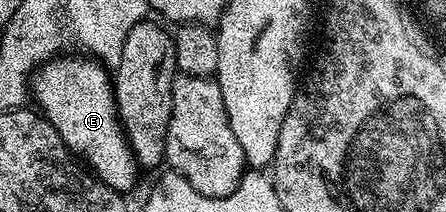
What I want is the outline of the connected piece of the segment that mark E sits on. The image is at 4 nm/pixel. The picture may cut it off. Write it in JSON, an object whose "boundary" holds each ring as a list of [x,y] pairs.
{"boundary":[[[85,54],[71,56],[74,56],[71,60],[62,60],[66,58],[48,60],[36,69],[29,86],[32,100],[39,104],[37,107],[41,115],[46,117],[49,124],[56,130],[56,134],[60,134],[64,146],[68,146],[68,150],[73,152],[93,175],[104,181],[112,190],[123,194],[129,193],[129,188],[138,180],[140,166],[126,142],[122,123],[118,121],[118,107],[114,101],[111,73],[99,61]]]}

